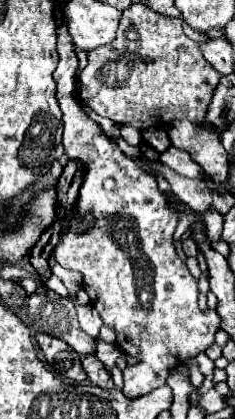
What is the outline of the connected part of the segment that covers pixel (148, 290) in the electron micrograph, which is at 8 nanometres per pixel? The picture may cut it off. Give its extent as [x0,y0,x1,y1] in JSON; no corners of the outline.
[53,23,219,397]

